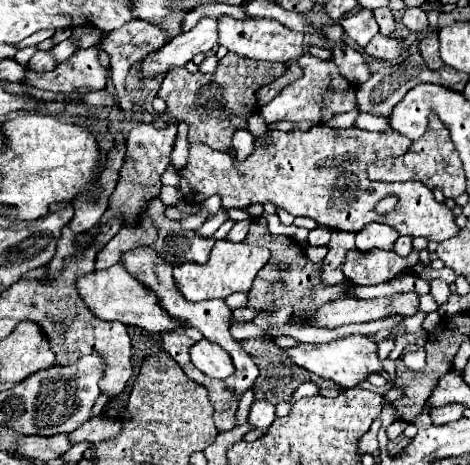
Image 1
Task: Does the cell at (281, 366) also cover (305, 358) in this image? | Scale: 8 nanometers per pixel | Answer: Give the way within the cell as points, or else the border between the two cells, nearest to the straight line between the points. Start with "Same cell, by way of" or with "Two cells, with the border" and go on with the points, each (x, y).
Two cells, with the border (283, 349), (284, 354), (288, 355), (289, 359), (292, 359), (292, 362), (297, 367), (304, 368), (305, 371), (313, 372), (313, 375), (325, 378)

